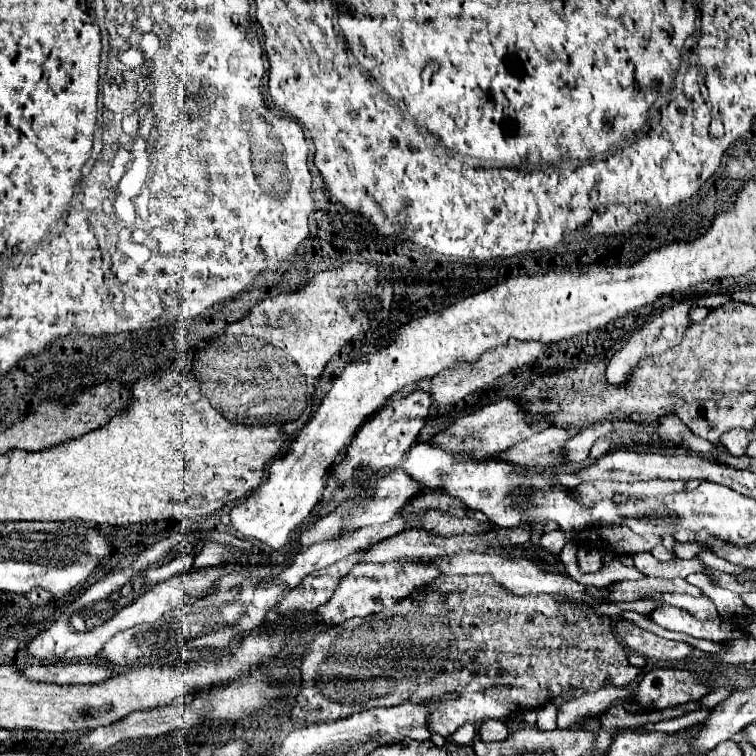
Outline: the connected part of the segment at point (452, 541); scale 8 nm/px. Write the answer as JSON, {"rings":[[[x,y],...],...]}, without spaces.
{"rings":[[[410,529],[404,533],[398,533],[390,539],[384,539],[382,543],[376,543],[374,547],[364,549],[364,563],[384,563],[398,555],[454,555],[464,549],[464,537],[432,537],[428,531],[422,529]]]}

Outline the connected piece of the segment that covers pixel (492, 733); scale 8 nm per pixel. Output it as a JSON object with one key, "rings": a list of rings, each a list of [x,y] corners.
{"rings":[[[488,719],[480,723],[477,734],[481,741],[504,741],[508,739],[508,727],[504,721]]]}

